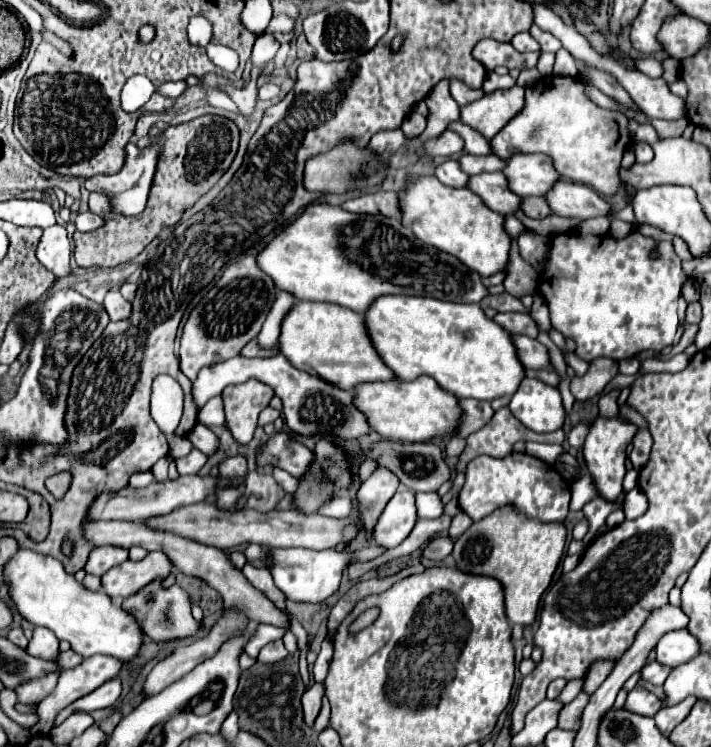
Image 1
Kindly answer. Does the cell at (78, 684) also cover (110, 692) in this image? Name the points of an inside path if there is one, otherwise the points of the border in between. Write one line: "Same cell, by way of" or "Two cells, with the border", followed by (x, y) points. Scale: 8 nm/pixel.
Two cells, with the border (53, 728), (55, 717), (65, 707), (74, 703), (77, 699), (89, 695), (89, 693), (98, 689), (107, 681), (111, 681), (111, 679), (119, 676)

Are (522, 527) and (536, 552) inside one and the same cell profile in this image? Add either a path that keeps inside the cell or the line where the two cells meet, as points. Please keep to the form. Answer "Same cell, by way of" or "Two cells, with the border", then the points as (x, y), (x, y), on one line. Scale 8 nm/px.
Same cell, by way of (535, 554)

